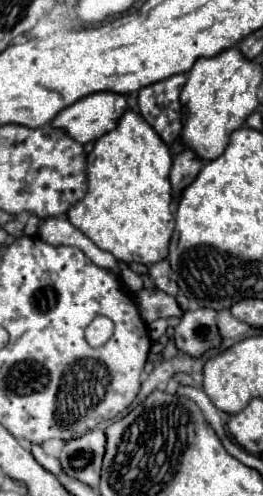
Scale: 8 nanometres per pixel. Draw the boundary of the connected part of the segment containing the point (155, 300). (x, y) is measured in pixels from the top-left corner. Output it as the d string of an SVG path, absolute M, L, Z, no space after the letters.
M149 287L149 289L141 289L135 293L135 303L139 307L139 315L143 315L143 321L149 325L155 319L163 317L181 317L183 311L179 309L175 297L159 291L157 287Z

